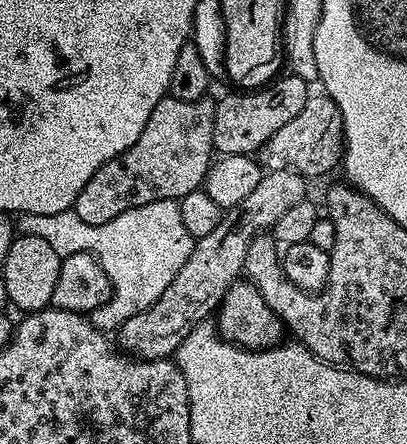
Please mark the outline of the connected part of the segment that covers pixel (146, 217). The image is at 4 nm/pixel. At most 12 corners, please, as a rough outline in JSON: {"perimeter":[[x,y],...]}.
{"perimeter":[[179,200],[101,225],[25,213],[21,234],[61,259],[91,253],[112,298],[90,314],[115,330],[149,309],[194,244]]}

